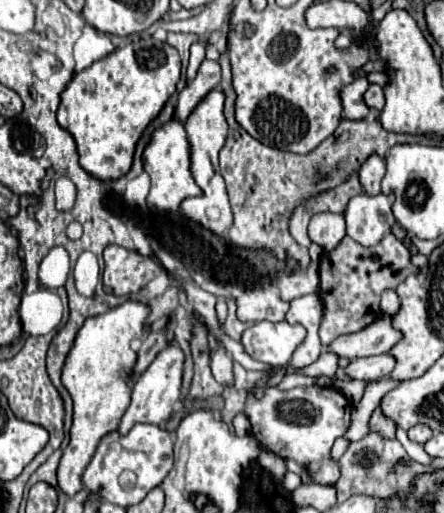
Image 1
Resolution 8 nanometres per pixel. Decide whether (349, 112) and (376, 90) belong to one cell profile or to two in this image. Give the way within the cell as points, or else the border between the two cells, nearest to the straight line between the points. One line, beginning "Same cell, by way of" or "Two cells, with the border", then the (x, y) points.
Two cells, with the border (371, 84), (367, 88), (366, 94), (363, 96), (363, 98), (365, 99), (366, 105), (373, 112)

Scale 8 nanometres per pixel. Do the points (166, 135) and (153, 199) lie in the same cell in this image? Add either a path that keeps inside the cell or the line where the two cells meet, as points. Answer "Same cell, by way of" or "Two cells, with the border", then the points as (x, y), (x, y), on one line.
Same cell, by way of (162, 167)

